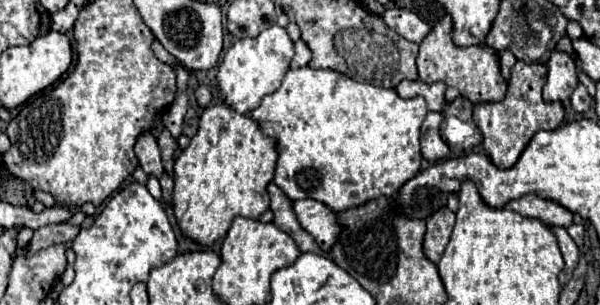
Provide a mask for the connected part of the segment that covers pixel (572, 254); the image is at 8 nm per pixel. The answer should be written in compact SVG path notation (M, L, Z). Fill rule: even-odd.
M553 227L551 231L553 231L553 235L557 237L561 255L563 255L563 259L565 259L565 269L563 269L561 275L559 275L559 283L565 285L565 283L571 279L573 269L577 267L577 261L579 261L579 249L577 249L577 245L573 243L573 239L569 237L567 229L563 229L563 227Z

